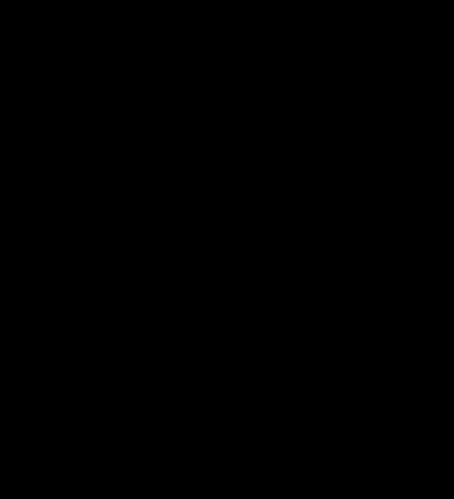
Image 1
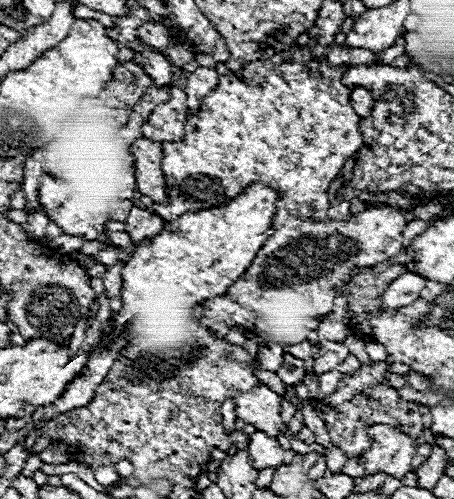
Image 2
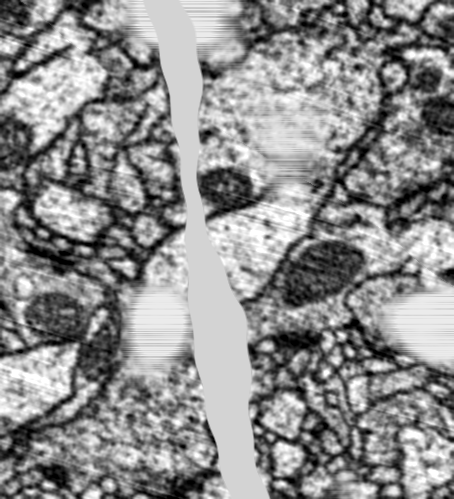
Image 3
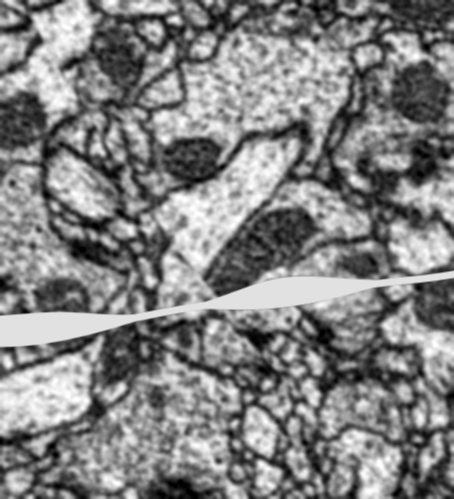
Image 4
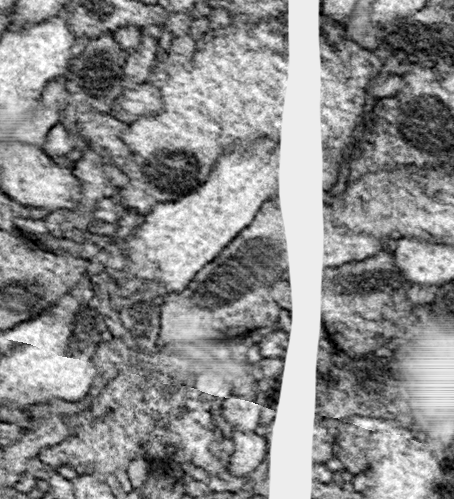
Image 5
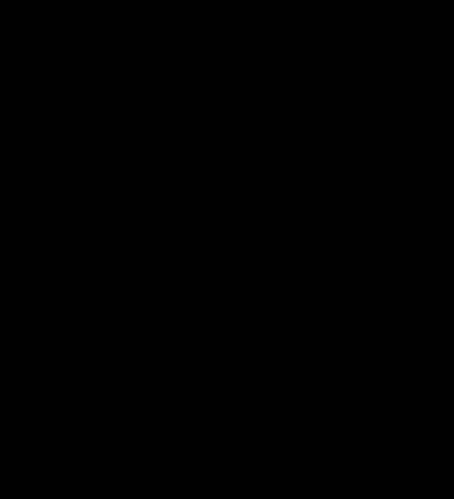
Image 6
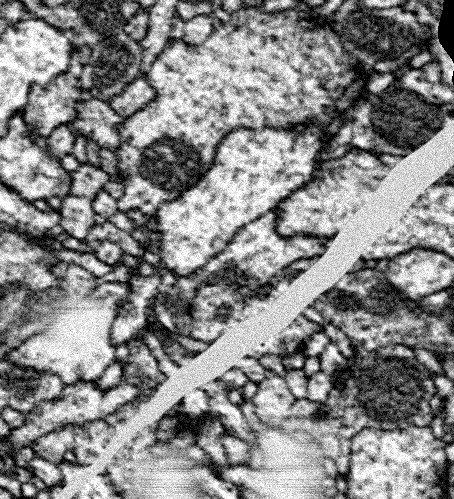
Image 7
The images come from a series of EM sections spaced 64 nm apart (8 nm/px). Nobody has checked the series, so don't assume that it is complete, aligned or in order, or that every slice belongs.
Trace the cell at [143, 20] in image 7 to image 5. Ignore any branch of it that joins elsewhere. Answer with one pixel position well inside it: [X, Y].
[129, 38]

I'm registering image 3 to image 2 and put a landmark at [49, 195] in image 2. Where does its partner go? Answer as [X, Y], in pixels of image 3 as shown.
[45, 205]

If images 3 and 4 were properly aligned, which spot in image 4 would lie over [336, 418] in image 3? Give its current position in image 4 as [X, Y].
[308, 445]

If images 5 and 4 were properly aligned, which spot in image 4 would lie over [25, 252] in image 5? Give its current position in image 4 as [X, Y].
[63, 256]

